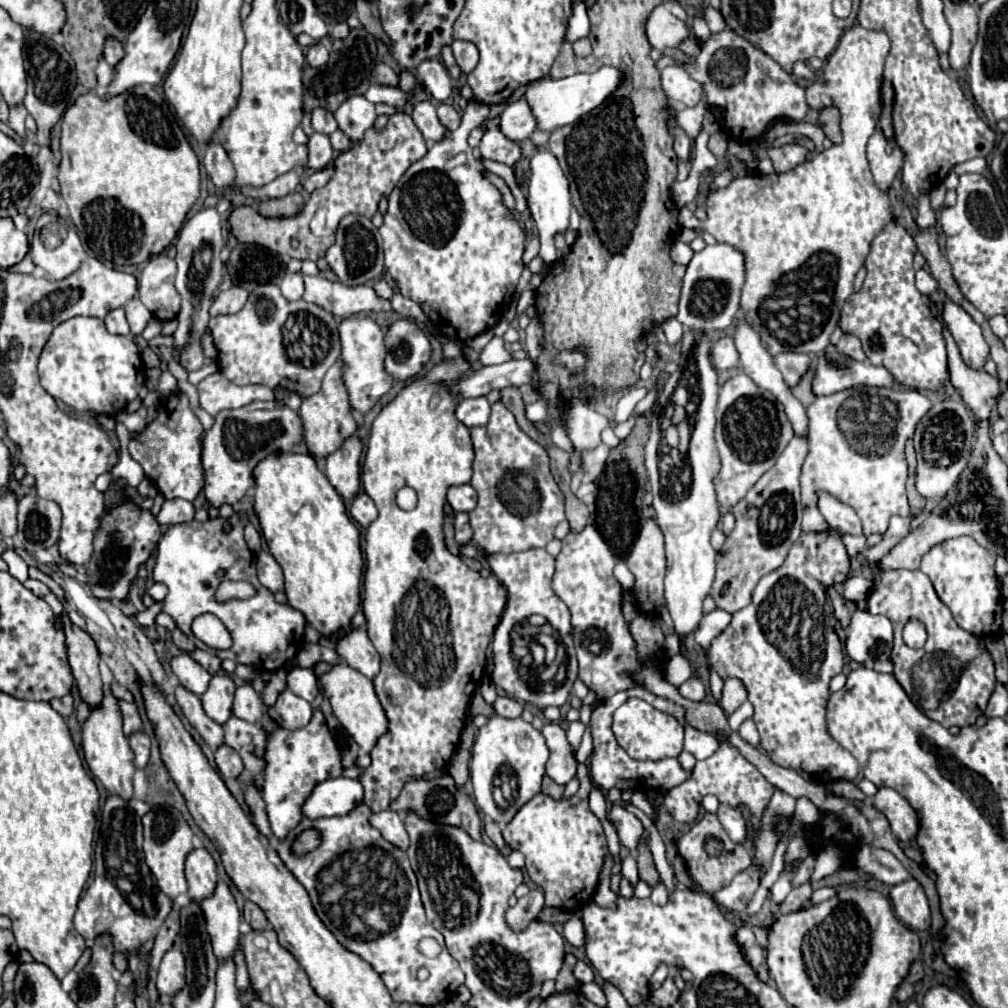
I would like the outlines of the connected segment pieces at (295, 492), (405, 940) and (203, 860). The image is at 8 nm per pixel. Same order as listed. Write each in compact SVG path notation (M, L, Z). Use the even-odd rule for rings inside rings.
M271 453L265 457L255 469L255 511L271 555L283 567L287 603L301 611L307 623L323 637L331 637L343 627L349 627L361 603L359 589L363 555L359 545L359 529L347 517L343 499L327 481L327 477L317 469L315 459L311 455L299 453Z
M361 803L343 817L321 817L315 821L303 817L275 849L285 867L307 889L323 925L345 949L357 953L379 973L395 1003L407 1001L423 1007L445 1003L457 993L457 987L463 985L465 975L459 963L447 953L443 935L425 917L417 877L405 851L387 843L381 833L369 825L369 815L371 809ZM307 827L319 829L323 841L305 857L293 857L291 843ZM423 937L437 939L443 947L439 957L427 959L419 953L417 945ZM421 969L427 969L427 979L417 977Z
M193 849L185 861L185 877L189 883L189 899L203 901L211 897L217 885L217 865L207 849Z

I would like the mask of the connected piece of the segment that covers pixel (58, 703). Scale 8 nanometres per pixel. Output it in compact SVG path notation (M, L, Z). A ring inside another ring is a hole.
M65 695L65 697L61 697L61 699L53 699L53 701L51 701L51 707L53 707L59 715L69 717L69 715L73 713L73 697L71 697L71 695Z

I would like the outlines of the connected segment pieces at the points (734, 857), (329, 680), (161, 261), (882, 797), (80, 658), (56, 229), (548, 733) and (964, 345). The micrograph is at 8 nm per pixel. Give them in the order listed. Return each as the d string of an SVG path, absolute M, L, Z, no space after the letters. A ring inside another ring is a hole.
M703 815L703 817L699 819L699 823L695 823L695 825L691 827L691 831L681 837L681 841L679 841L679 855L685 859L691 877L693 877L693 879L699 883L699 887L701 887L703 891L707 891L707 893L715 893L715 891L723 889L725 885L731 883L731 879L733 879L739 871L743 871L743 869L747 869L747 867L751 865L751 851L749 851L747 847L739 845L739 843L733 843L733 841L727 837L727 833L723 831L717 815ZM707 837L717 837L717 839L721 839L723 849L721 849L719 855L713 857L713 855L709 855L709 853L705 851L705 839L707 839Z
M335 665L329 673L321 675L319 681L325 689L325 697L331 701L333 713L339 719L339 723L357 741L357 745L369 753L375 747L375 741L379 741L379 737L387 733L387 715L375 695L373 681L349 665Z
M165 253L155 255L141 271L139 299L159 321L175 319L179 313L179 293L175 289L175 259Z
M881 787L875 795L875 801L873 805L885 813L885 817L889 819L891 823L891 829L893 829L893 835L907 843L907 841L913 841L919 833L919 817L915 813L915 809L909 805L909 801L899 795L895 789L889 789L889 787Z
M67 611L61 613L61 621L65 631L69 665L79 685L79 693L91 707L95 707L103 699L103 683L99 675L99 651L89 633L71 623Z
M51 219L35 229L31 241L33 263L39 265L51 279L61 281L75 273L87 259L75 225L69 219Z
M545 723L541 729L547 747L549 747L549 761L545 765L547 775L555 781L555 783L569 783L575 777L575 767L577 761L571 753L571 747L567 743L565 731L561 729L559 723Z
M951 299L945 301L941 317L951 331L967 367L981 369L989 357L989 345L981 335L981 327Z

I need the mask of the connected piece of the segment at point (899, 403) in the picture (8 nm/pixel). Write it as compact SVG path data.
M851 387L827 397L817 397L807 409L809 417L809 455L801 473L801 503L815 505L815 489L825 489L839 501L845 501L855 509L863 523L865 535L885 533L891 515L911 515L905 481L907 461L905 443L913 437L915 425L931 409L931 401L913 389L883 389L883 387Z

